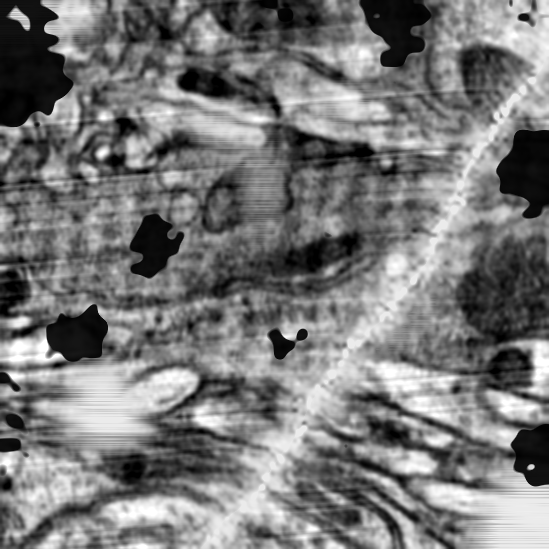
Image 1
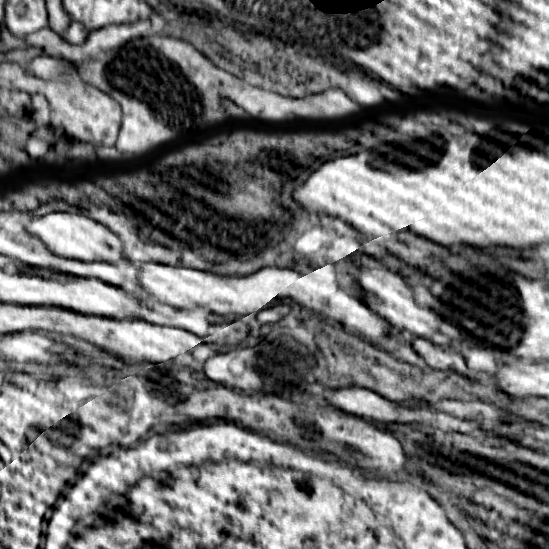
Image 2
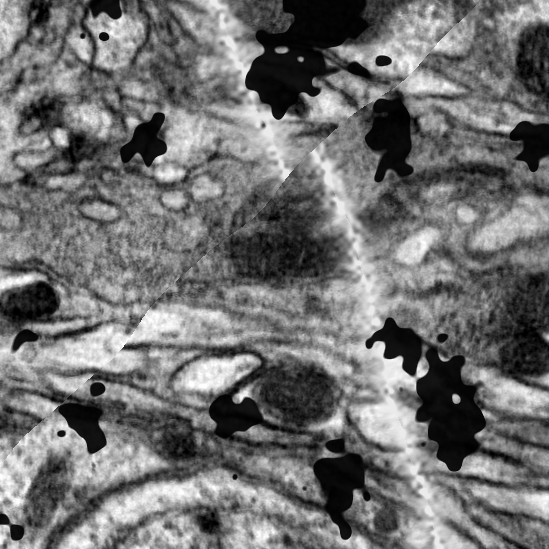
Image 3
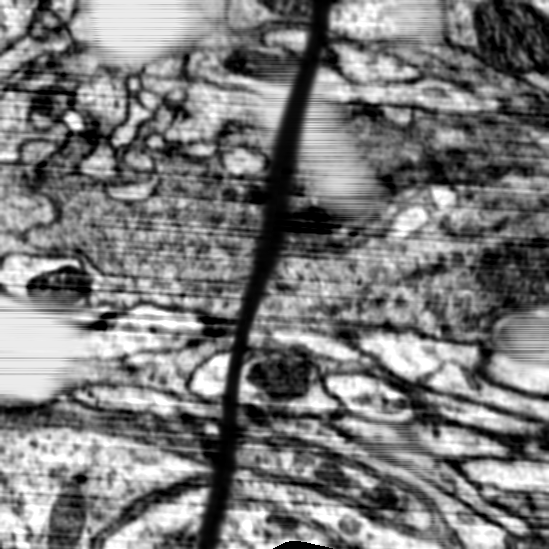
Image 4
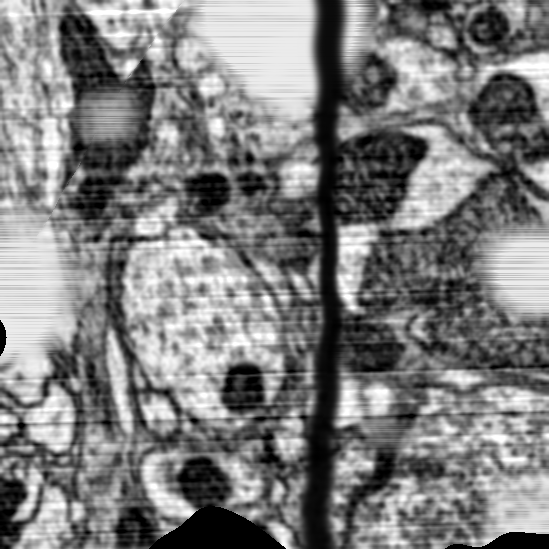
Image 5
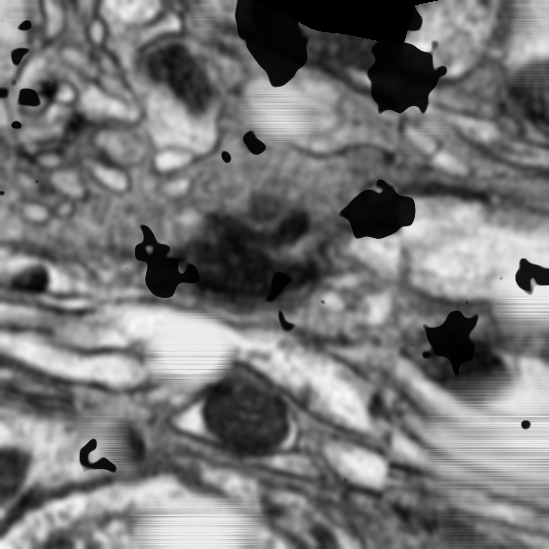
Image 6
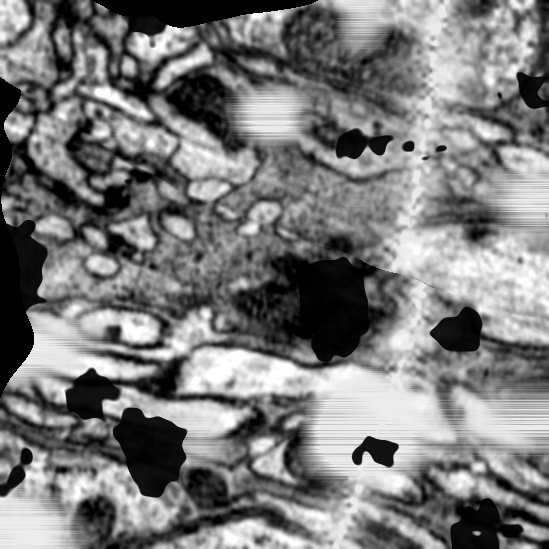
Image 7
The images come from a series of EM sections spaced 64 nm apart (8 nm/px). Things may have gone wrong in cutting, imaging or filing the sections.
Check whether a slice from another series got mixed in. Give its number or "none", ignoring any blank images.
5

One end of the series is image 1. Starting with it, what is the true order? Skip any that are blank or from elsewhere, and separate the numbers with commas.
1, 4, 3, 6, 7, 2

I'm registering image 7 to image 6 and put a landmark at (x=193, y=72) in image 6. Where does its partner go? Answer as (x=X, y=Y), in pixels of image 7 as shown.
(x=227, y=103)

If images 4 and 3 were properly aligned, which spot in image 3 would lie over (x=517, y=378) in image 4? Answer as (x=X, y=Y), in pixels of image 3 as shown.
(x=521, y=401)

